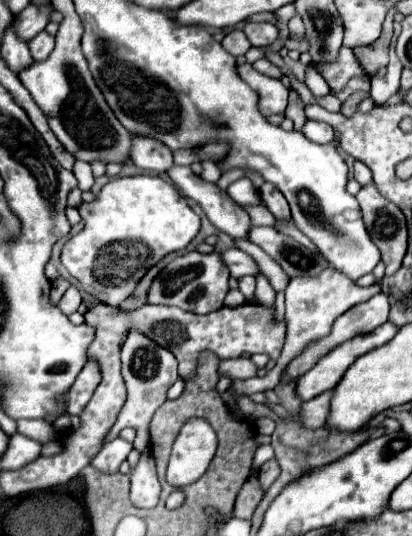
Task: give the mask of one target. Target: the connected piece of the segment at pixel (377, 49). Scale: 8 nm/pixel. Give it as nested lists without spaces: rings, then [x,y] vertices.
[[[384,30],[384,34],[380,36],[378,42],[372,42],[368,46],[362,46],[362,48],[354,50],[354,56],[360,60],[360,66],[364,68],[364,72],[368,76],[376,76],[378,70],[388,64],[390,36],[392,36],[392,30]]]

